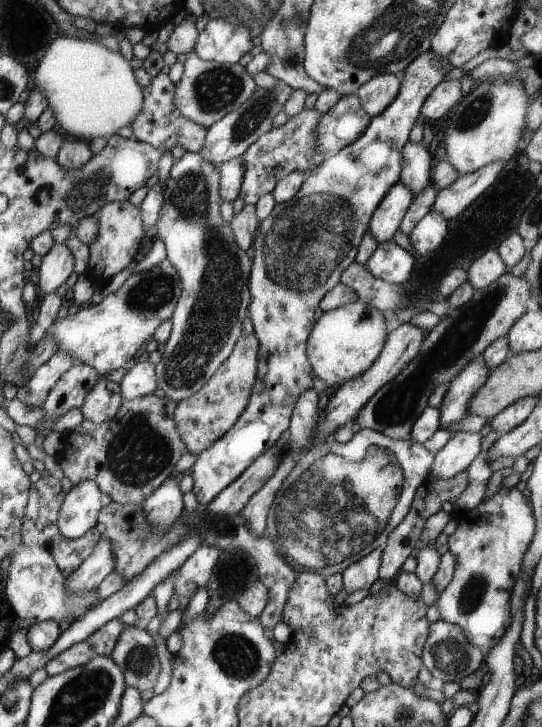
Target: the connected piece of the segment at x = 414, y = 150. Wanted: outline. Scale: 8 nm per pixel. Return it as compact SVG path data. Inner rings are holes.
M407 140L401 149L398 181L408 186L413 194L430 184L432 147L425 146L422 140L414 143Z

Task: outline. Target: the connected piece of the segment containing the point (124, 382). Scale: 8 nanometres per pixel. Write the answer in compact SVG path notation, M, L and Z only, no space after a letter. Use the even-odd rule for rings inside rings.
M149 361L138 362L131 366L118 383L120 395L125 400L151 394L157 386L154 365Z

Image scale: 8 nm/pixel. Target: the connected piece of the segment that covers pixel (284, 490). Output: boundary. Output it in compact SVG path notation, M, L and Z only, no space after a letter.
M360 428L344 443L333 438L321 441L297 461L278 488L269 506L266 534L295 572L313 571L323 580L327 575L342 573L349 564L372 550L383 550L388 534L409 512L415 489L428 475L434 458L433 453L409 437L392 439L368 428Z

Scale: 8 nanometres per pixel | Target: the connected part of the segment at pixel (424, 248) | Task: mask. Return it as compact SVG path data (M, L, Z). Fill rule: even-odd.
M429 211L419 219L419 222L408 232L407 236L417 256L431 252L442 243L447 232L446 224L446 218L434 211Z

